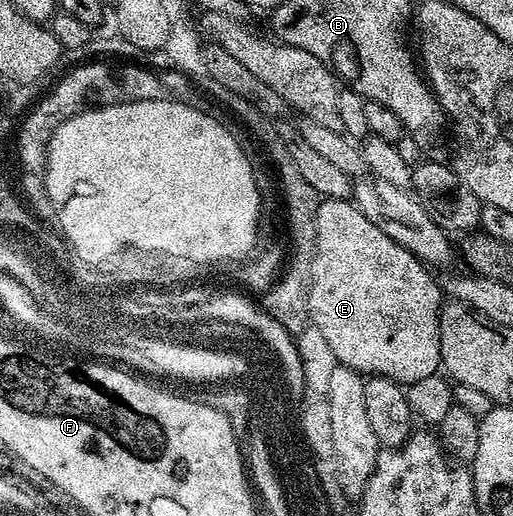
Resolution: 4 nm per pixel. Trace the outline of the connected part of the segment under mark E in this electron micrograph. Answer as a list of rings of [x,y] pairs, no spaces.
[[[323,199],[319,204],[315,214],[315,224],[317,225],[317,257],[313,261],[313,281],[308,291],[309,313],[311,314],[310,326],[321,329],[321,334],[325,336],[325,341],[333,348],[333,357],[336,364],[358,371],[364,377],[380,375],[386,379],[392,379],[400,385],[410,385],[423,380],[424,377],[436,374],[440,370],[439,354],[441,353],[441,337],[439,336],[439,309],[445,302],[444,292],[435,284],[435,279],[430,275],[428,264],[418,259],[409,249],[397,245],[365,213],[361,213],[355,208],[354,202],[346,199]]]

